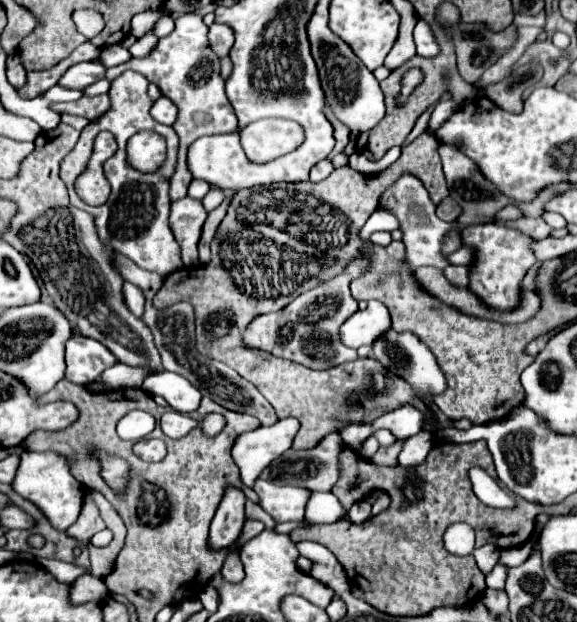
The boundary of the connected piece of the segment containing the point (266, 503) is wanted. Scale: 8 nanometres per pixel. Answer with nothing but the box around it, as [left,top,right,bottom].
[254,478,310,522]

